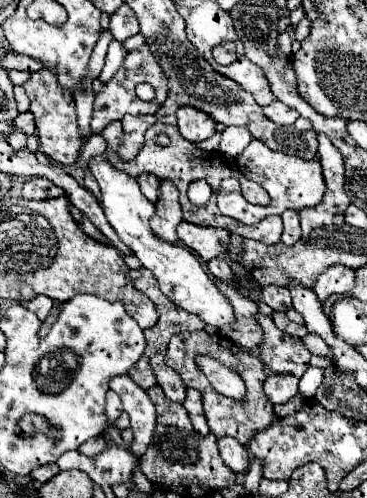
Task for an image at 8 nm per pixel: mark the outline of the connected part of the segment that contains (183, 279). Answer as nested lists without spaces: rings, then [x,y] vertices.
[[[105,156],[93,158],[89,164],[89,170],[93,172],[95,180],[99,182],[101,206],[103,206],[103,212],[105,212],[109,224],[119,234],[119,238],[127,244],[127,248],[131,248],[131,252],[139,258],[139,262],[153,272],[153,276],[159,282],[161,292],[175,306],[199,316],[205,324],[211,324],[211,326],[231,324],[233,308],[231,308],[229,300],[215,288],[211,276],[203,270],[203,264],[199,262],[199,258],[189,248],[183,248],[177,244],[167,244],[151,230],[149,220],[155,214],[155,208],[139,190],[137,180],[111,168],[109,162],[105,160]]]

